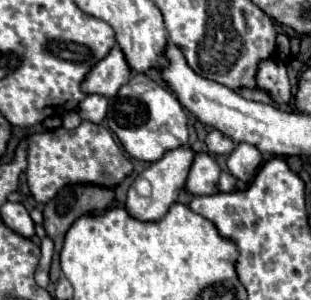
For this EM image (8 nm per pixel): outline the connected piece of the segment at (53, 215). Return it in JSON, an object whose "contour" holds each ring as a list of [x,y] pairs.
{"contour":[[[74,183],[66,185],[54,199],[50,199],[44,205],[44,229],[48,237],[54,241],[54,259],[52,259],[52,271],[50,279],[52,283],[60,277],[60,265],[58,265],[58,253],[62,249],[64,235],[68,227],[84,213],[88,211],[102,211],[114,201],[114,189],[90,185],[90,183]]]}

